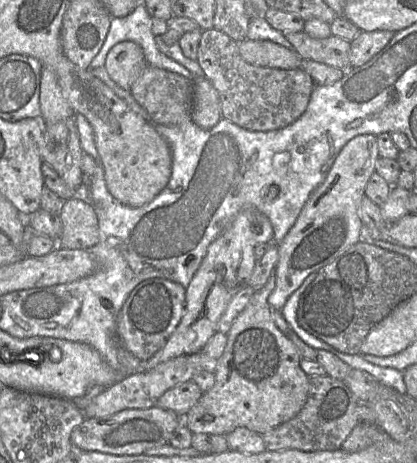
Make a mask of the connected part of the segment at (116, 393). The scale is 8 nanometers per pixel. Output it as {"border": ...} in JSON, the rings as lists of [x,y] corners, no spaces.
{"border":[[[217,331],[201,351],[196,354],[176,357],[153,369],[141,370],[124,377],[110,387],[105,388],[99,395],[93,398],[84,410],[85,417],[90,419],[109,417],[125,409],[151,408],[156,406],[158,399],[164,392],[177,384],[192,380],[194,374],[200,371],[214,373],[226,344],[227,334]]]}

